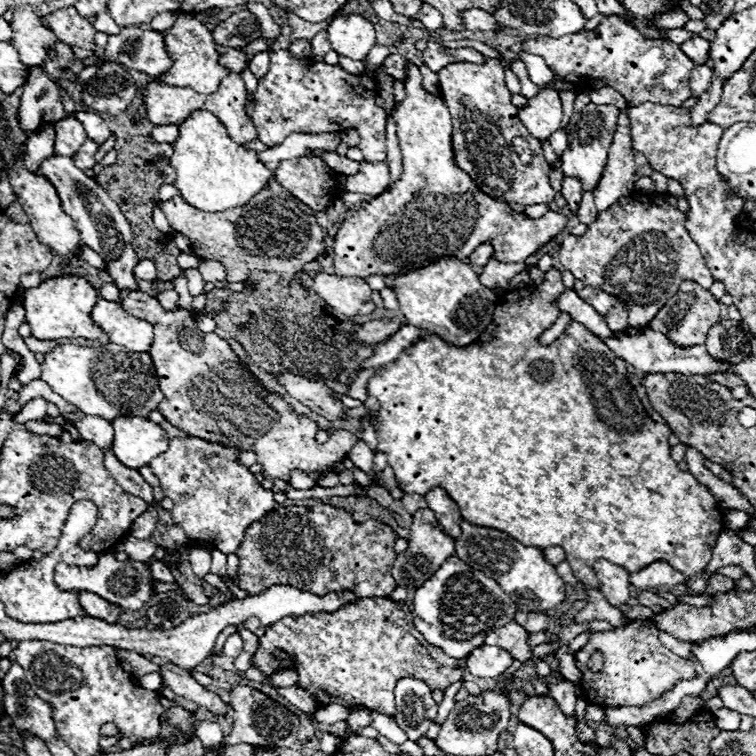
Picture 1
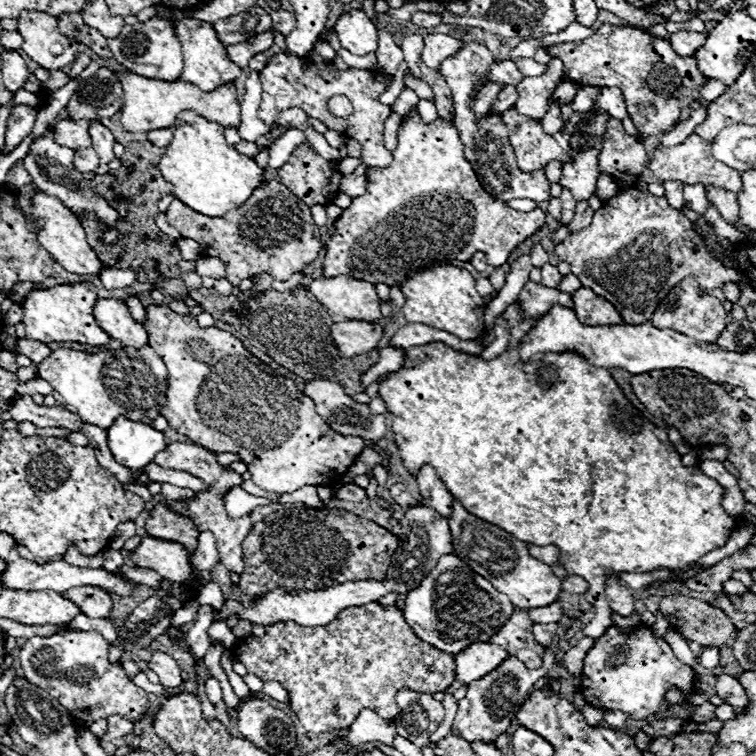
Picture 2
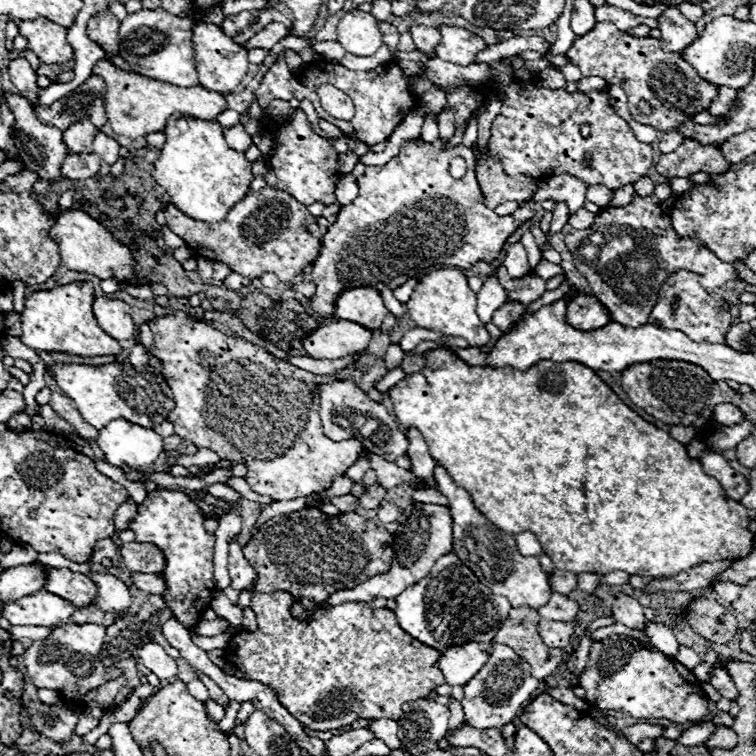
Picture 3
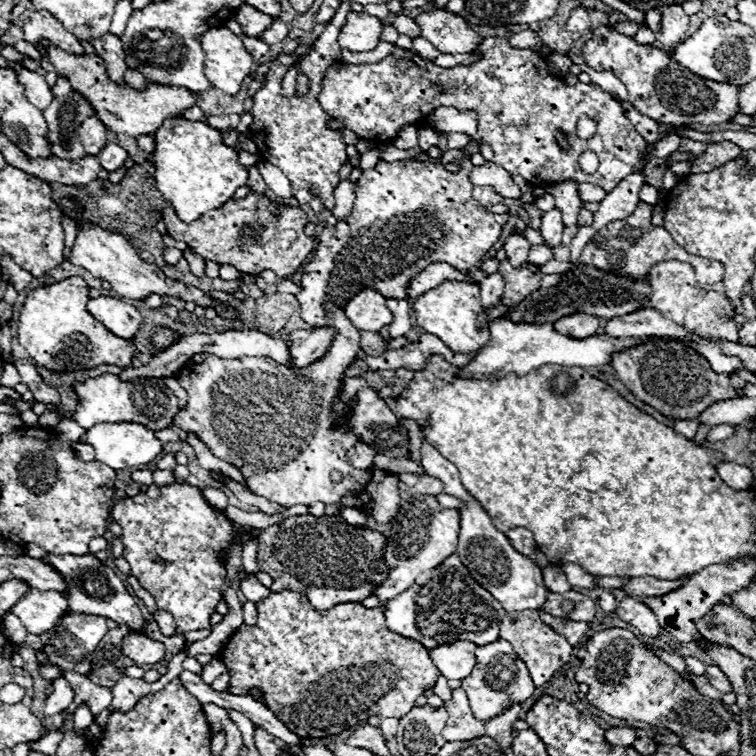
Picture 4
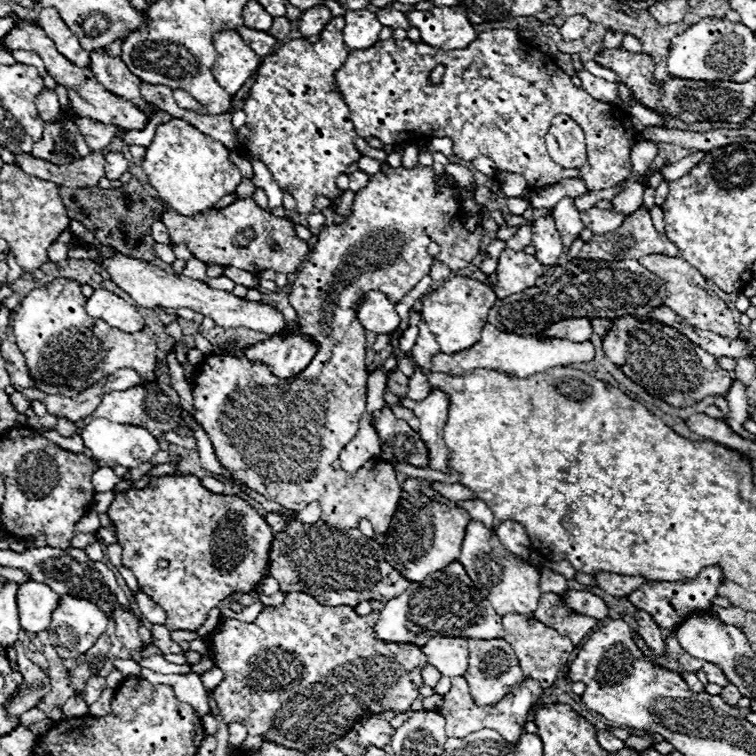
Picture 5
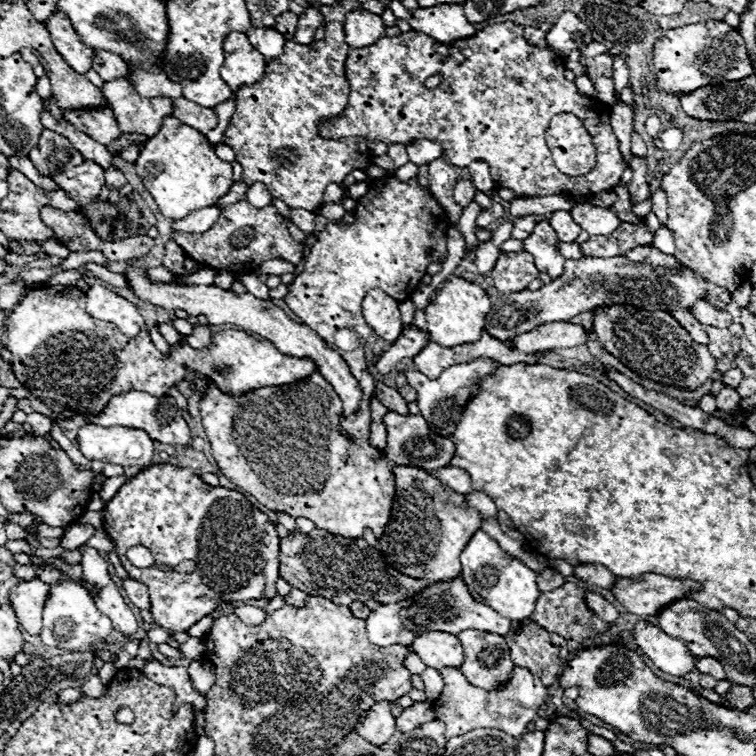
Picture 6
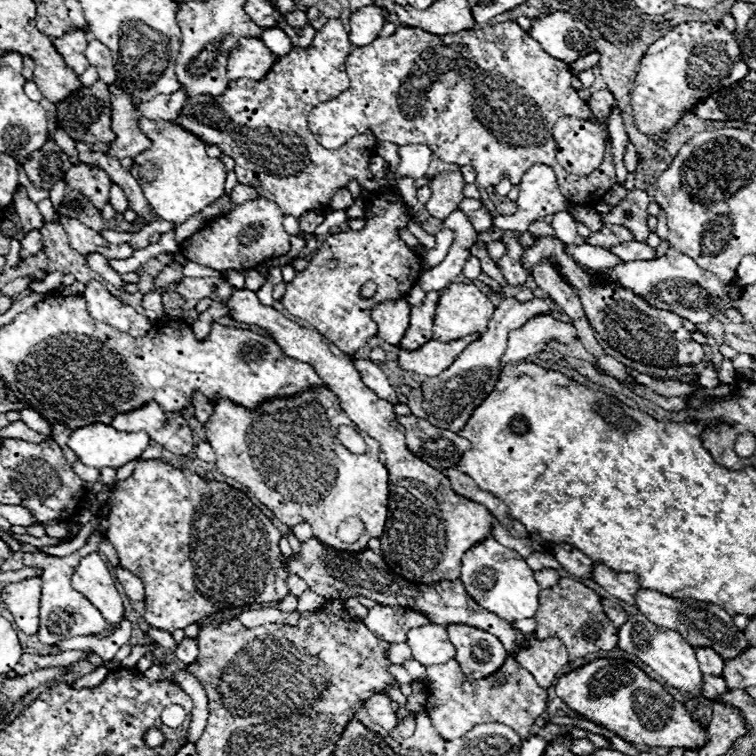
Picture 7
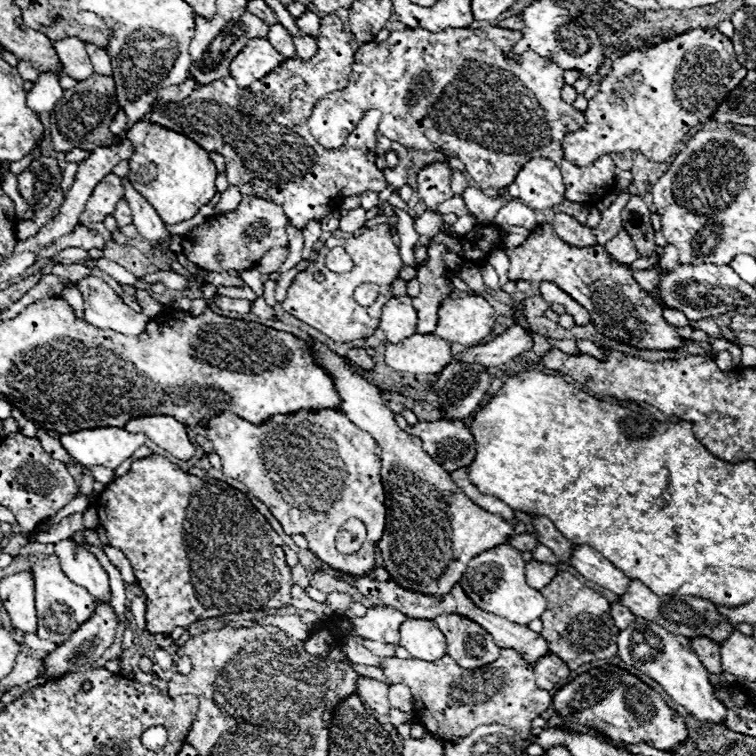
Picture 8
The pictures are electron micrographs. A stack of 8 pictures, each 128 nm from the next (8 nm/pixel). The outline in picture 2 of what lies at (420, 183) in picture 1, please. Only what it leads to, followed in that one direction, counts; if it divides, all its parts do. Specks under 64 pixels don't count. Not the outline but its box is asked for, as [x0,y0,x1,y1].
[322,110,548,286]

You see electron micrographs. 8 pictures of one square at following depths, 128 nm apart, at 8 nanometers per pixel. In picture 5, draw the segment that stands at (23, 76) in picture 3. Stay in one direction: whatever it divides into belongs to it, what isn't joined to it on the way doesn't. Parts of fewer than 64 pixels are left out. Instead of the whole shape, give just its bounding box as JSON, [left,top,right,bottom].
[36,90,60,122]

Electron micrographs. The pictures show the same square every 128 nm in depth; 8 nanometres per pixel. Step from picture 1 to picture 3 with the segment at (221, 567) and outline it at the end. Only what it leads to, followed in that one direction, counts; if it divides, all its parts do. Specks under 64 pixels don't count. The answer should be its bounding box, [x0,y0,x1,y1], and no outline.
[194,618,228,636]

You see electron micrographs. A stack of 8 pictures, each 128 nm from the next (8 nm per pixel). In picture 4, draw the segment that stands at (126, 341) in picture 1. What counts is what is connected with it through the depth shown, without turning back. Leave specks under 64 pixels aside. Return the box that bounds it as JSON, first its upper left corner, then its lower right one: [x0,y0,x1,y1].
[86,296,142,338]

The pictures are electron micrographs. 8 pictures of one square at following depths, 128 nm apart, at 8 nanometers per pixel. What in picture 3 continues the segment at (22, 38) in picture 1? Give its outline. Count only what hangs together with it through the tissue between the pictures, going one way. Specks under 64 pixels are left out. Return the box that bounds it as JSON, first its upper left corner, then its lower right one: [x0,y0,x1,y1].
[20,18,74,64]

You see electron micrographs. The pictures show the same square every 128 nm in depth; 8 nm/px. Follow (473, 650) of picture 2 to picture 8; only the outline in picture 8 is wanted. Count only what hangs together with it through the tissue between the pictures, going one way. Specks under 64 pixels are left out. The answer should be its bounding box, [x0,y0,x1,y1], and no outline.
[400,618,446,660]

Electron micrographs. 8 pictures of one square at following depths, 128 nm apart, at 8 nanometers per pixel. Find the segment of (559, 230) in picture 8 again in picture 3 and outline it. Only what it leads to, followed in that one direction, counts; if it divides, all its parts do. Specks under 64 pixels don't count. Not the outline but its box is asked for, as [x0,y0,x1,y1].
[530,174,588,214]

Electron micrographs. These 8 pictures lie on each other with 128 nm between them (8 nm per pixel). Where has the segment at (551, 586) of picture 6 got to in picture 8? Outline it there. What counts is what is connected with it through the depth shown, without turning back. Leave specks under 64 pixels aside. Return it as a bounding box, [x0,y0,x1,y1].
[526,560,558,590]

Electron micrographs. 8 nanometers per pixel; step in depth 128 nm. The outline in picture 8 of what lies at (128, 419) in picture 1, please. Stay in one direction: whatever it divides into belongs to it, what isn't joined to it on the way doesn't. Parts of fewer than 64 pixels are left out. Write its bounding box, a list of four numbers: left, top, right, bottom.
[60,427,146,470]

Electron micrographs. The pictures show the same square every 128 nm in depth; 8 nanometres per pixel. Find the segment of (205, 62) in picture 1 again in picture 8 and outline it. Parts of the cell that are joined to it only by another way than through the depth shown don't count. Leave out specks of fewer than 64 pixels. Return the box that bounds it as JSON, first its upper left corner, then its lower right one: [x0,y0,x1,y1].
[230,38,286,88]

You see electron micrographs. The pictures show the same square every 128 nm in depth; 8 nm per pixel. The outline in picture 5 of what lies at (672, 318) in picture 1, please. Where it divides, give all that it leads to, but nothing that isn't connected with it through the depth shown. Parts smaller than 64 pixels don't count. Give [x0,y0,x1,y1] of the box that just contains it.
[638,254,740,338]

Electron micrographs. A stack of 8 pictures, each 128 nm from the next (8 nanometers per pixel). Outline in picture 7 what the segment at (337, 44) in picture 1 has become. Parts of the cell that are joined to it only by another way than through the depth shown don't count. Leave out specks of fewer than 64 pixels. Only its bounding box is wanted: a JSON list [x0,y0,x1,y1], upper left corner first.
[350,4,386,46]

